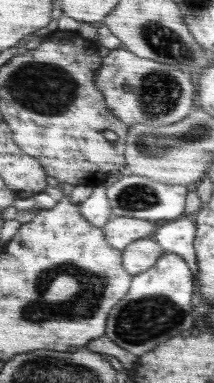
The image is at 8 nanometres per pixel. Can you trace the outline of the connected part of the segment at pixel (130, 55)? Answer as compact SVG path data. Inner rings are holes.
M121 45L112 49L101 62L101 67L96 72L95 85L104 96L109 114L128 127L133 125L163 127L179 123L191 113L193 83L189 77L177 66L137 57L132 50Z

